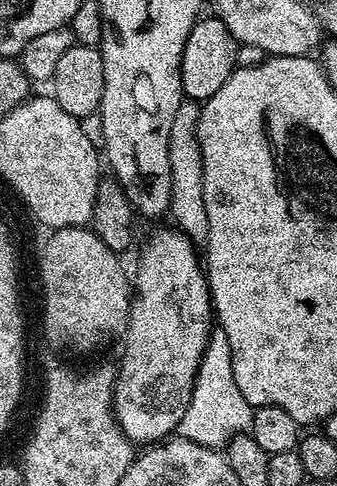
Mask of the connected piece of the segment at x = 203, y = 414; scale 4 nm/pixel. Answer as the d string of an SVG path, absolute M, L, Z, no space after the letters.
M220 327L214 328L209 335L207 351L203 351L199 371L195 375L191 403L187 411L183 411L183 419L176 427L176 432L191 443L220 450L228 445L231 438L238 437L251 427L254 406L249 405L247 399L243 399L239 386L235 384L235 371L231 367L232 358L233 352L231 343L227 343L227 335Z

